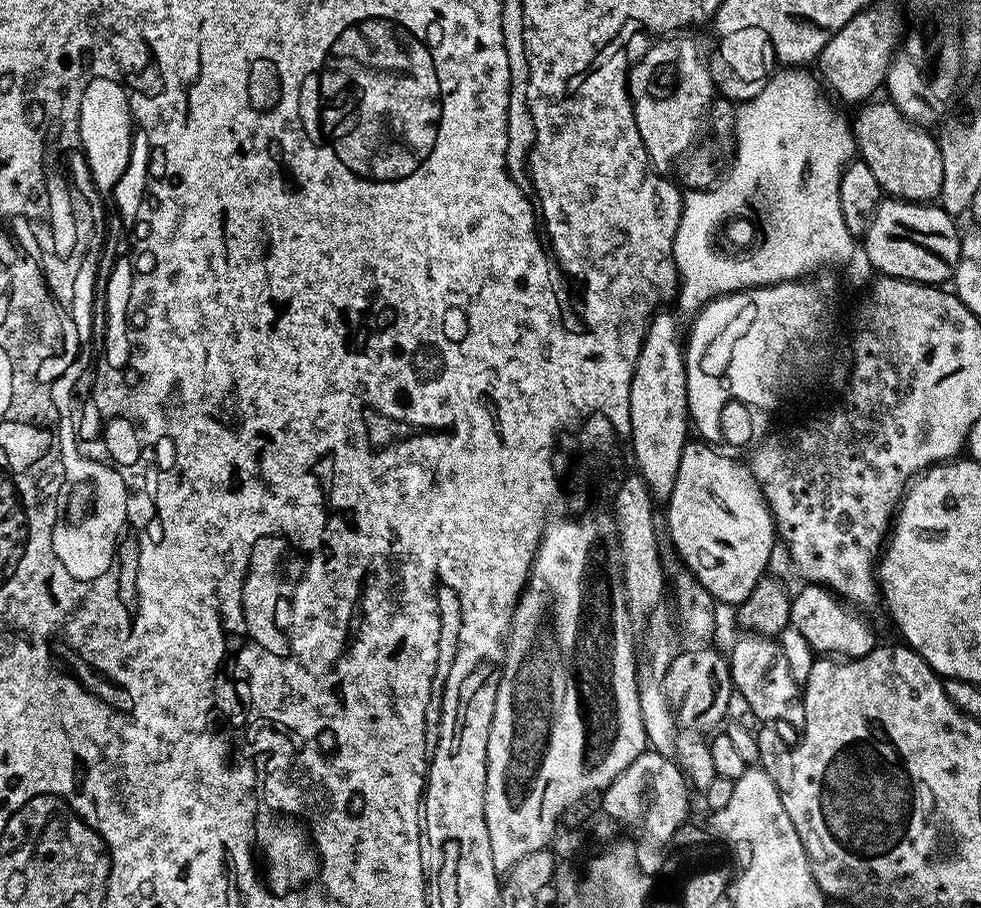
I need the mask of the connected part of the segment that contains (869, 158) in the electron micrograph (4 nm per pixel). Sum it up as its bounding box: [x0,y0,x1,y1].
[852,98,943,204]

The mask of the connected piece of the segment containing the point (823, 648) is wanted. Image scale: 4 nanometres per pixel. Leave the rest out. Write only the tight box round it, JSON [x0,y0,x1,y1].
[791,584,878,660]

